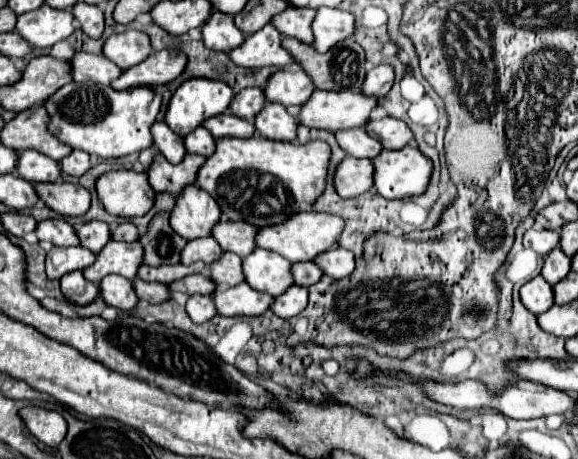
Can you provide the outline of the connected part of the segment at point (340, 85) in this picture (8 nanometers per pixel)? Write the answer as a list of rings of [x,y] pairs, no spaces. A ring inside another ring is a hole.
[[[285,39],[285,45],[291,51],[291,55],[301,63],[301,67],[305,69],[305,73],[313,79],[313,83],[315,83],[317,89],[325,89],[325,91],[345,91],[345,89],[361,91],[365,75],[367,75],[367,71],[365,71],[365,51],[353,39],[347,39],[341,49],[331,49],[325,55],[317,53],[309,45],[297,43],[295,39],[289,39],[289,41]]]

